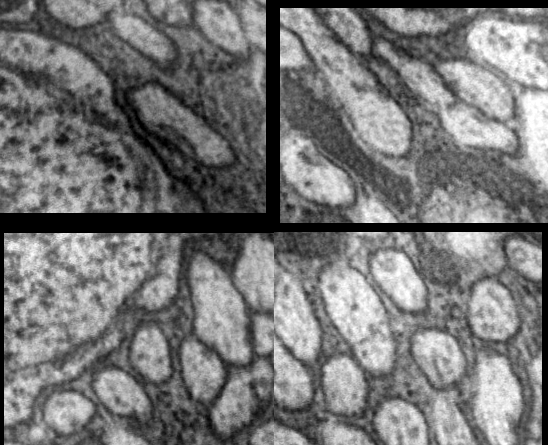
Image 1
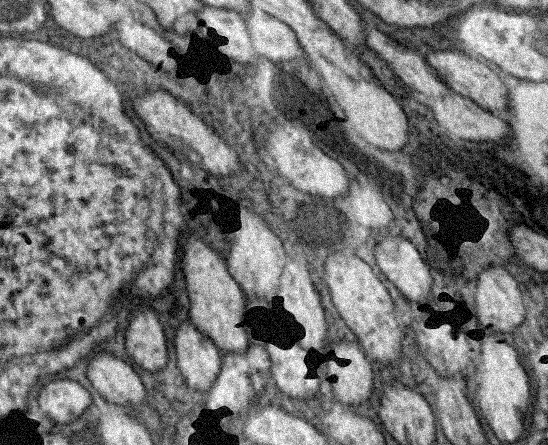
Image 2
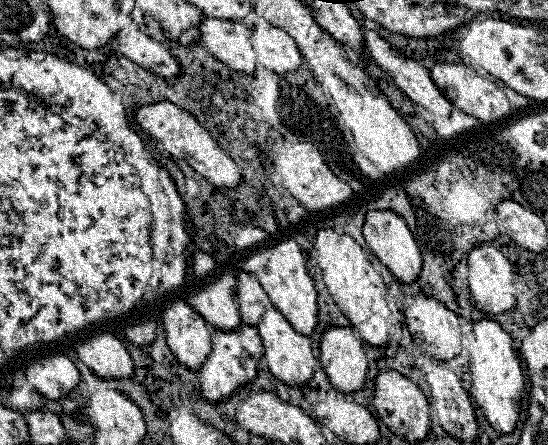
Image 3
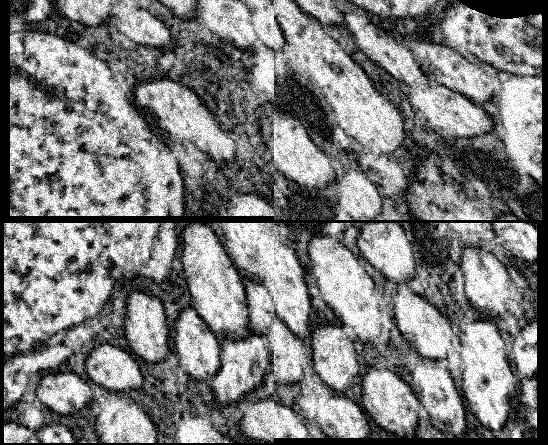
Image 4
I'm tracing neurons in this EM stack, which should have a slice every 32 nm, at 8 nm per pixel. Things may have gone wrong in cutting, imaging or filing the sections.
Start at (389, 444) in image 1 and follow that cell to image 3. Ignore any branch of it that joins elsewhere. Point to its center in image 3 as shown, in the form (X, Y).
(401, 405)

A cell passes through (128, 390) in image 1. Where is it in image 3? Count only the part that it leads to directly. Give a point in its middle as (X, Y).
(97, 348)

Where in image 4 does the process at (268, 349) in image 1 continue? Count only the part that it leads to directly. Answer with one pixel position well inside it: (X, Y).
(262, 309)

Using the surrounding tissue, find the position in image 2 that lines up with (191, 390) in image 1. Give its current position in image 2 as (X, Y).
(187, 380)

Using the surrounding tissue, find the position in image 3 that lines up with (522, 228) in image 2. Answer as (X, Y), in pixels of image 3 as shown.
(513, 207)

